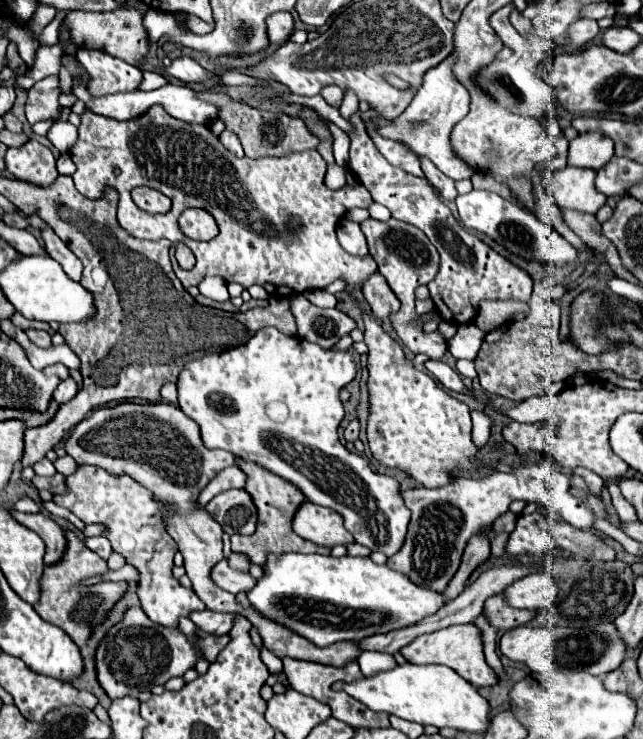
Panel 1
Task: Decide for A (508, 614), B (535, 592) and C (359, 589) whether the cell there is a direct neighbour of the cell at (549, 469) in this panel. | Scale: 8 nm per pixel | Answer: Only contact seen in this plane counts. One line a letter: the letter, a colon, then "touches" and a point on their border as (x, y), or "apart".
A: apart
B: apart
C: touches (411, 580)

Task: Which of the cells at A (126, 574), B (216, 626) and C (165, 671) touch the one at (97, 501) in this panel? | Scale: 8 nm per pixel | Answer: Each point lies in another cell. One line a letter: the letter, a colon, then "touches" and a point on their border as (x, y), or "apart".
A: touches (136, 568)
B: touches (197, 611)
C: touches (155, 621)

